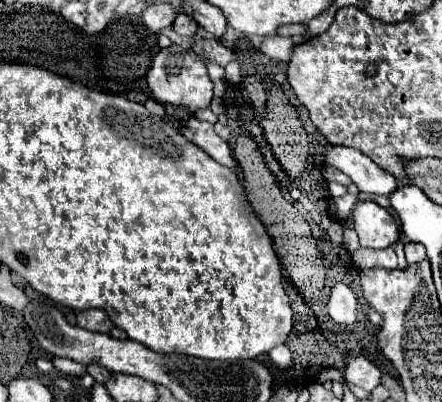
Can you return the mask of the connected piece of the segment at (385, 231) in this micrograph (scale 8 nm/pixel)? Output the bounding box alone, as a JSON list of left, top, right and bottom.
[353,202,401,248]

